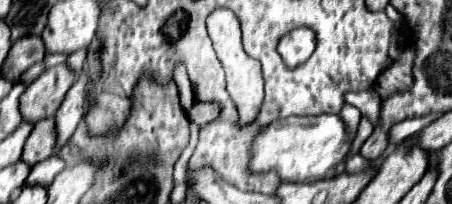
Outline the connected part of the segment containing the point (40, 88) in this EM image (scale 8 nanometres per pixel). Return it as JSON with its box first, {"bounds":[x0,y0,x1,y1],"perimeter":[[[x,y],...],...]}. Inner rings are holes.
{"bounds":[20,65,74,123],"perimeter":[[[64,65],[44,71],[26,87],[20,97],[22,119],[26,123],[38,123],[42,119],[54,117],[74,79],[74,73],[68,71]]]}

